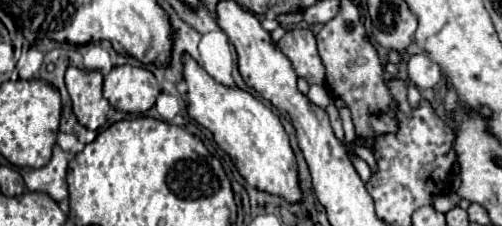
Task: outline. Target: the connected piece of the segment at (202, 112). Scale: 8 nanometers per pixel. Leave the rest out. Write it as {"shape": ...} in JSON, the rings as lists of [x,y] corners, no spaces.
{"shape":[[[184,57],[184,79],[188,85],[188,115],[212,131],[214,141],[230,155],[246,183],[258,191],[282,197],[288,203],[302,201],[298,165],[280,119],[256,97],[238,87],[216,83],[192,57]]]}

